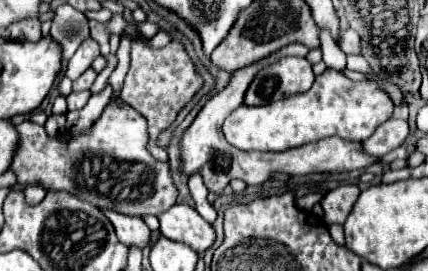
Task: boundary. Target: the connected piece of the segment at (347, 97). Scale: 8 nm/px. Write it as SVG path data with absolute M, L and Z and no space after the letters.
M326 69L316 77L310 91L286 97L262 107L240 105L224 121L224 137L240 151L288 151L326 137L368 139L374 129L390 119L394 111L392 99L372 81L352 81L334 69Z

